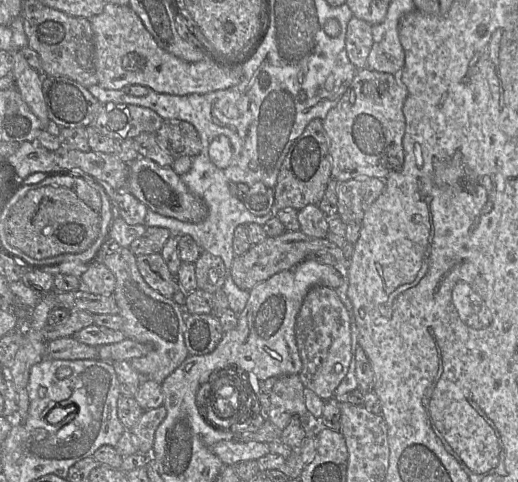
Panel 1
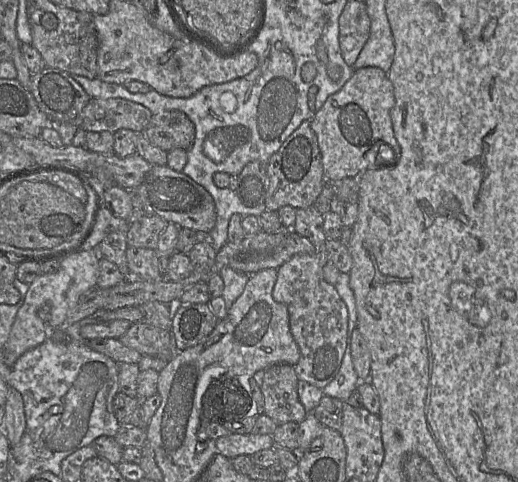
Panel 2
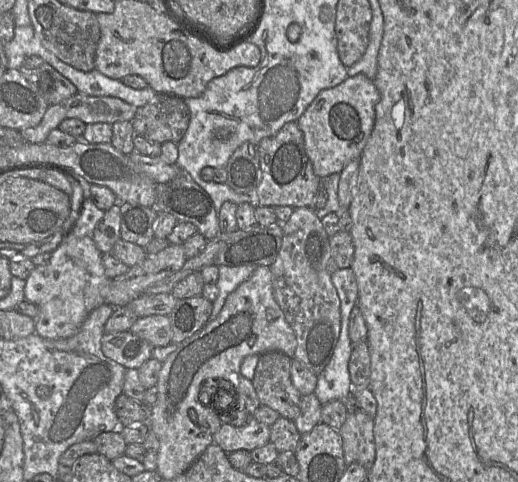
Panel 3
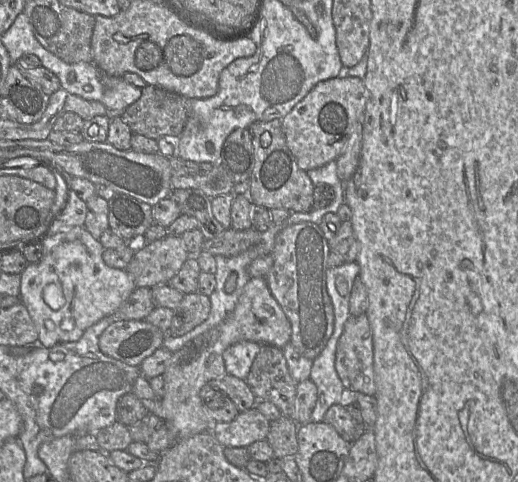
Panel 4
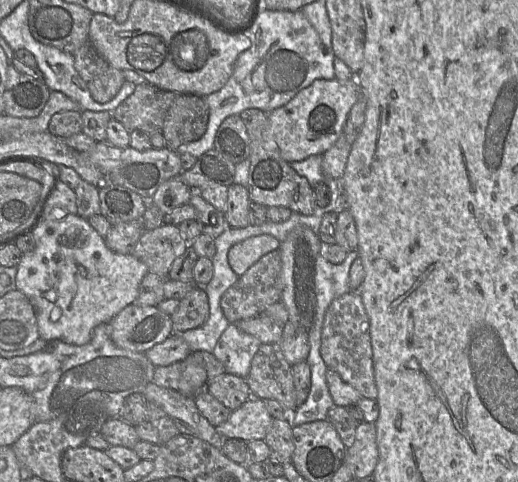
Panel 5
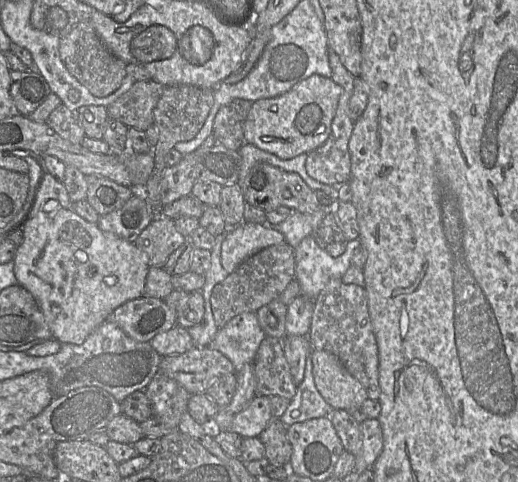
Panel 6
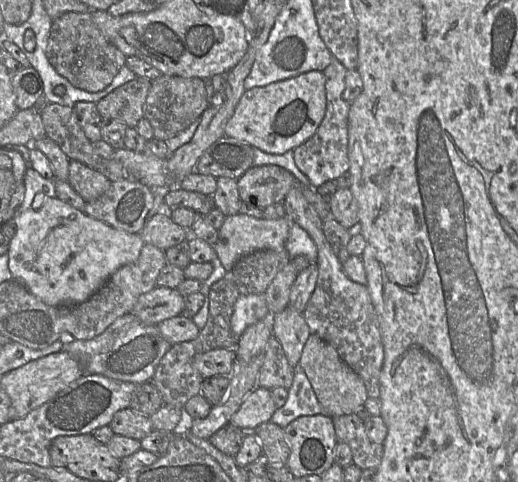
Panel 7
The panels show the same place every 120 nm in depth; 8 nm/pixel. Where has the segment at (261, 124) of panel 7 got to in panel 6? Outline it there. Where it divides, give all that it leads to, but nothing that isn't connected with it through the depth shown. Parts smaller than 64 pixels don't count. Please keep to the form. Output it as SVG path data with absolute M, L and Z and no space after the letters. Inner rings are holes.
M313 74L277 97L254 101L242 123L245 142L281 159L313 151L330 135L342 91L342 87L331 78Z

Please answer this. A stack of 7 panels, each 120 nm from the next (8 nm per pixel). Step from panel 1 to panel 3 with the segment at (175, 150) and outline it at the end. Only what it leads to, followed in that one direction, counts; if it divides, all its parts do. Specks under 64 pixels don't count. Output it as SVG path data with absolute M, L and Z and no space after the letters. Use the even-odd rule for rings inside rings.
M157 93L146 105L137 108L130 121L135 135L159 144L180 142L190 122L190 110L184 99Z

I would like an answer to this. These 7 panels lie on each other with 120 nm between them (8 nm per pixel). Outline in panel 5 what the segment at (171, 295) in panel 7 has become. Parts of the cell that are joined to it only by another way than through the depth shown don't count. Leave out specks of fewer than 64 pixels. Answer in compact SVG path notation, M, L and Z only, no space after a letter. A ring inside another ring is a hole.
M132 303L111 320L110 337L120 348L145 353L174 333L171 316L157 306Z

